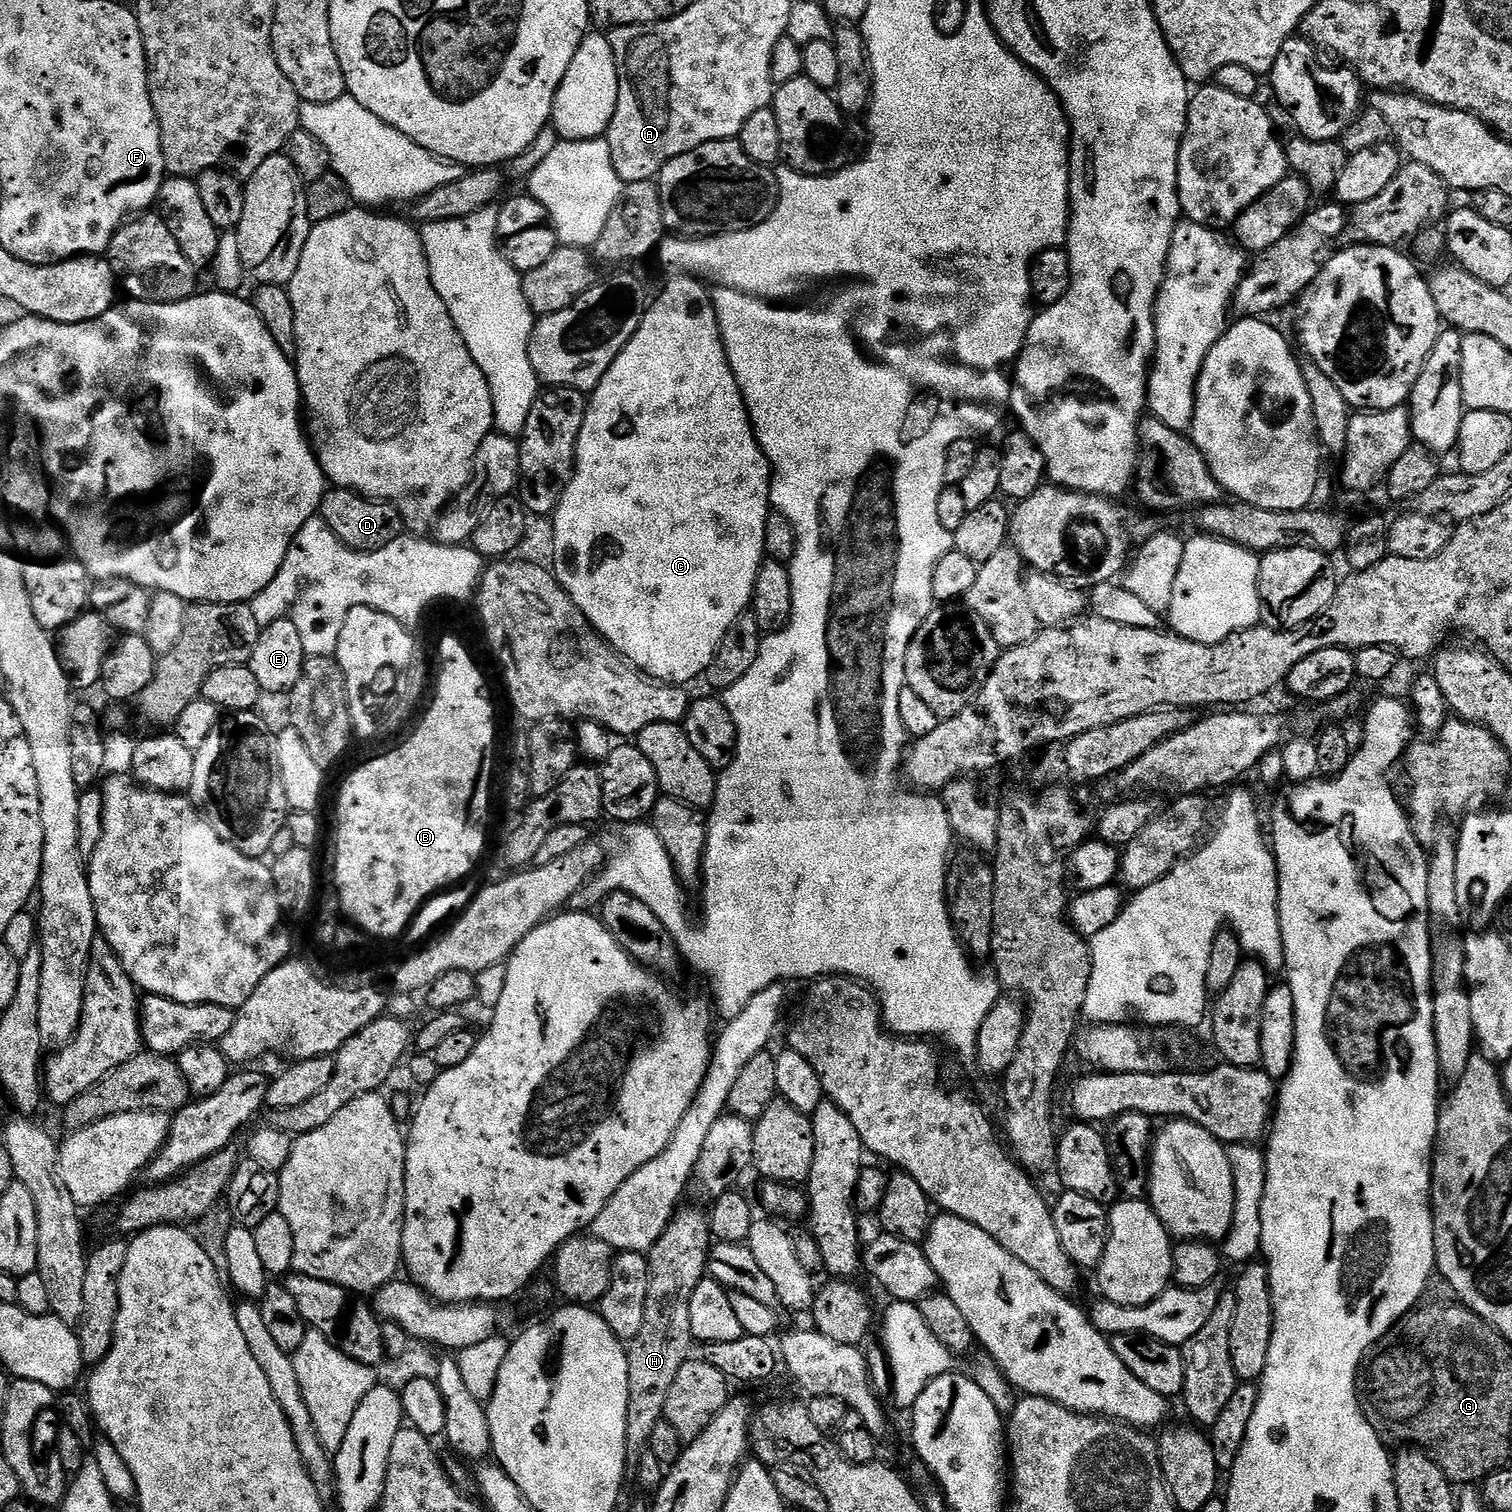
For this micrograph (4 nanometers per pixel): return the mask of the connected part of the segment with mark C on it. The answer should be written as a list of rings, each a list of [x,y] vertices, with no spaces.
[[[677,275],[672,281],[665,286],[664,292],[655,293],[654,299],[649,303],[648,311],[644,313],[642,322],[638,326],[638,330],[634,334],[634,338],[630,338],[630,342],[626,342],[626,346],[618,354],[618,358],[614,358],[614,362],[610,366],[610,370],[606,370],[606,374],[602,374],[602,382],[598,382],[596,389],[588,396],[588,409],[586,410],[586,418],[582,422],[582,434],[578,434],[578,446],[576,447],[576,469],[572,472],[572,481],[566,486],[566,490],[562,494],[562,498],[558,502],[554,515],[551,517],[552,523],[552,564],[551,571],[554,573],[556,580],[562,586],[562,590],[566,590],[566,594],[570,594],[570,598],[574,602],[574,606],[578,606],[578,610],[582,610],[585,620],[594,626],[594,630],[602,639],[608,641],[629,664],[635,666],[643,675],[653,676],[656,680],[662,680],[666,684],[673,686],[691,685],[691,680],[696,680],[707,673],[710,662],[714,658],[714,654],[718,650],[718,646],[726,638],[726,634],[730,630],[730,626],[734,626],[734,622],[746,611],[749,611],[752,595],[754,594],[754,586],[758,578],[758,570],[760,565],[766,559],[764,551],[764,543],[766,542],[766,518],[770,511],[772,502],[772,467],[768,465],[766,454],[762,450],[762,446],[758,442],[758,438],[752,429],[752,423],[748,417],[748,411],[744,405],[744,395],[738,390],[738,382],[734,378],[734,370],[730,370],[730,362],[726,358],[726,350],[722,343],[722,334],[718,326],[718,318],[716,311],[712,305],[711,291],[701,281],[691,276]]]

